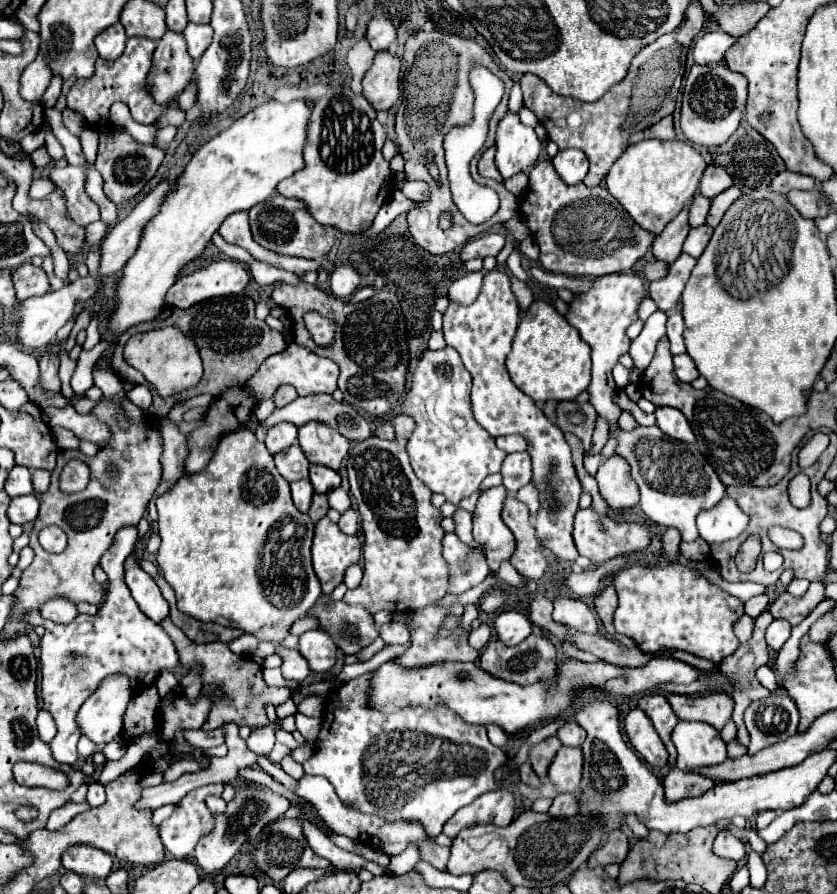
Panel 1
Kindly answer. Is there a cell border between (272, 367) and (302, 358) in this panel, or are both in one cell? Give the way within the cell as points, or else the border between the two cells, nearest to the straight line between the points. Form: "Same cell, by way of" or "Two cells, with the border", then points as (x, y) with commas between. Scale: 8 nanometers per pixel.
Same cell, by way of (292, 359)

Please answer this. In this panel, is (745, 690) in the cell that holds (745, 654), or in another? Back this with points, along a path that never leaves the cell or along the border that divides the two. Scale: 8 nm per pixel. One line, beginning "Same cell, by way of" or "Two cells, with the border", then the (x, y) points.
Same cell, by way of (743, 672)

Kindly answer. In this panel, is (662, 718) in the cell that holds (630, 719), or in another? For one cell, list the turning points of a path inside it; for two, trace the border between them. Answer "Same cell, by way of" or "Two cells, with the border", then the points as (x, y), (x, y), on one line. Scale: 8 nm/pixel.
Two cells, with the border (637, 707), (647, 714), (652, 725), (655, 727), (656, 733), (667, 747), (668, 762), (666, 766)

